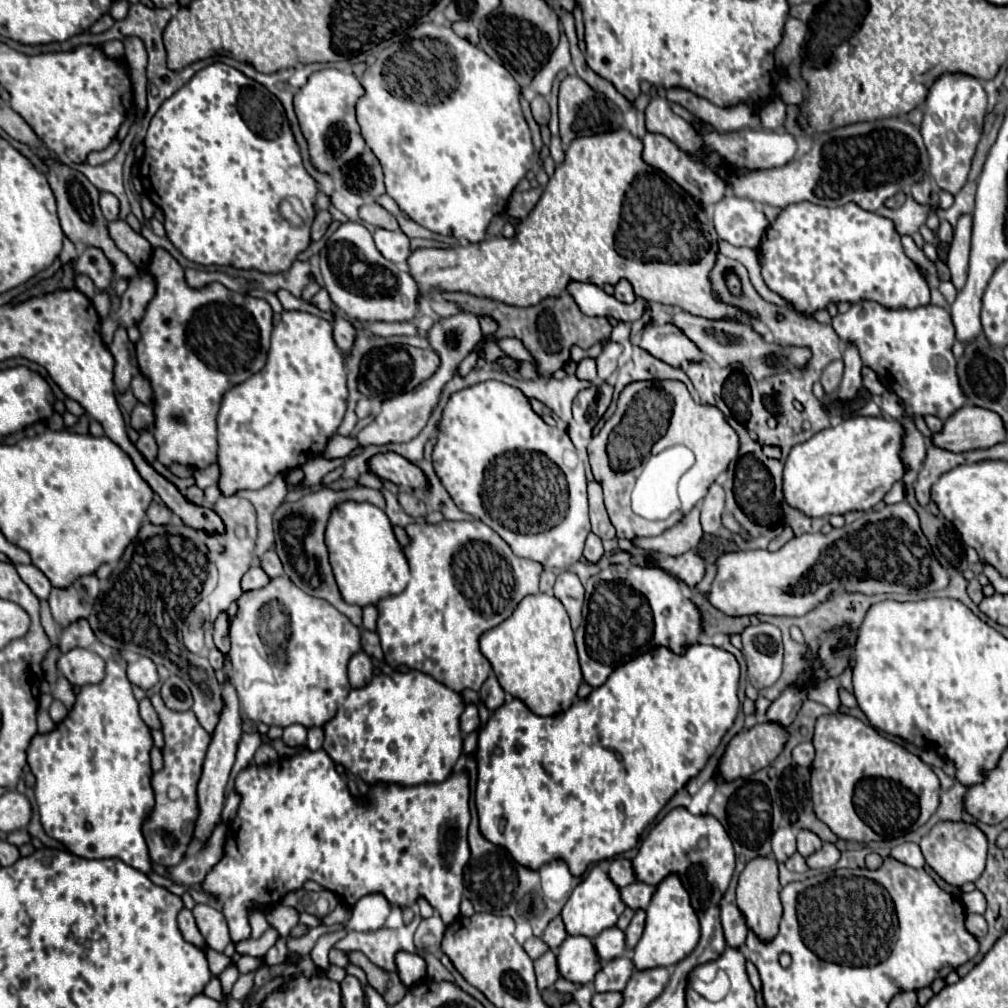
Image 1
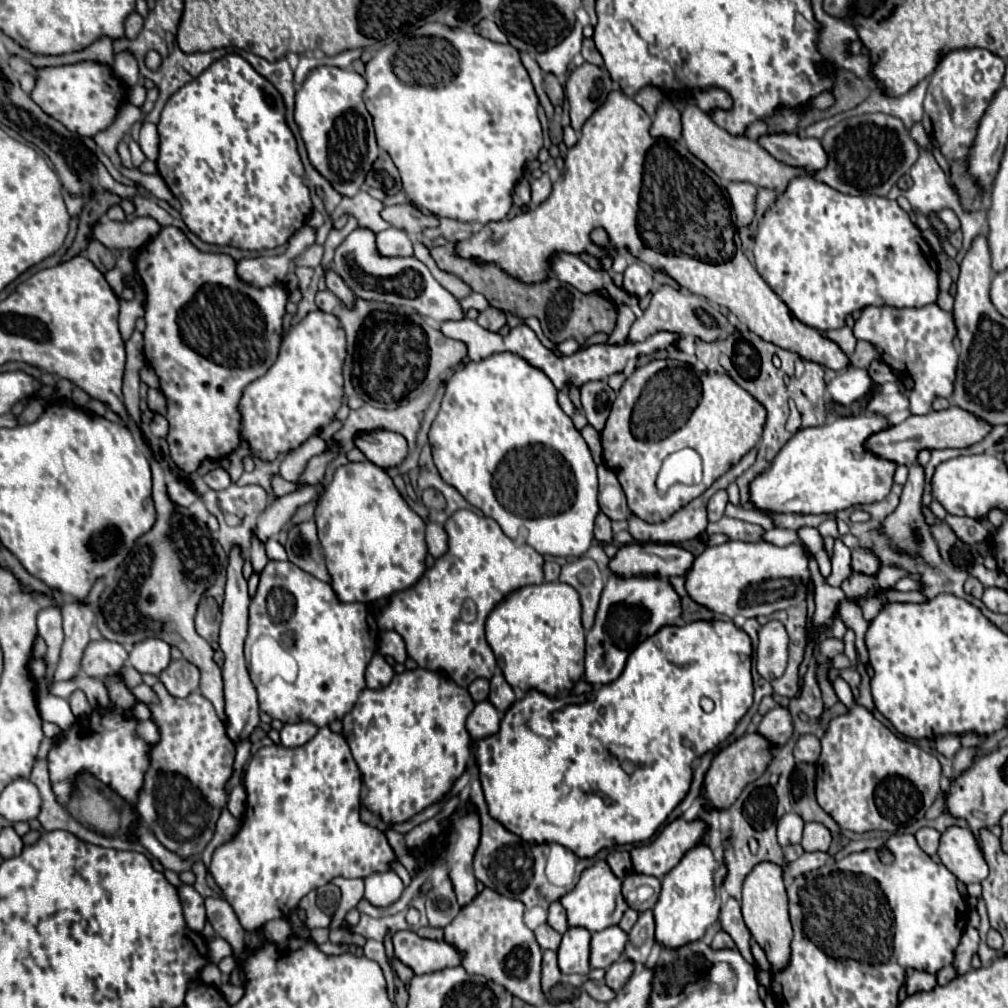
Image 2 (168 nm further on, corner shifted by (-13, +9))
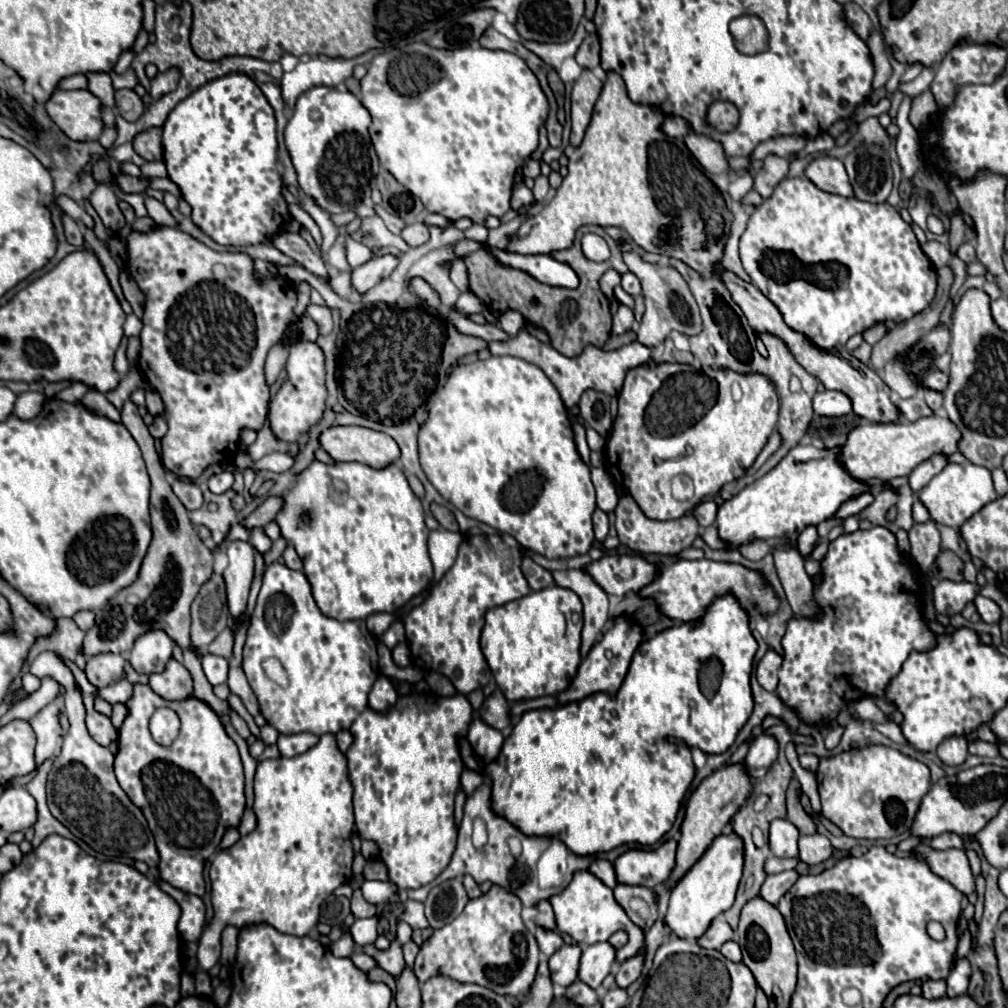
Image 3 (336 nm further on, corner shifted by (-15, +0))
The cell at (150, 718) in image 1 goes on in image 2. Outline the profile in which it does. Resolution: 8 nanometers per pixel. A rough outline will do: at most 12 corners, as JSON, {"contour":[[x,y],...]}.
{"contour":[[146,684],[132,688],[140,702],[154,702],[154,690]]}

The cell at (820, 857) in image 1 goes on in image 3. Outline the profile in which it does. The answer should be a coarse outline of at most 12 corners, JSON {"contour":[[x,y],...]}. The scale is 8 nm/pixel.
{"contour":[[796,871],[768,875],[760,897],[772,905],[796,883]]}

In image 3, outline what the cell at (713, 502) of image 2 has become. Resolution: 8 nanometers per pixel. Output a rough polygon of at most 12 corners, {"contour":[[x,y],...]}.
{"contour":[[702,501],[692,509],[700,527],[716,521],[716,501]]}

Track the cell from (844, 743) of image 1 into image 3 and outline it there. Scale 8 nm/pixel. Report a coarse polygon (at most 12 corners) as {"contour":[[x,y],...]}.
{"contour":[[880,745],[820,759],[822,815],[856,839],[908,833],[924,763]]}

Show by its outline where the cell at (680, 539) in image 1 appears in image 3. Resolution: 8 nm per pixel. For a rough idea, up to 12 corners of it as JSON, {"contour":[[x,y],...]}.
{"contour":[[626,495],[618,539],[638,553],[676,555],[698,537],[692,515],[648,519]]}

